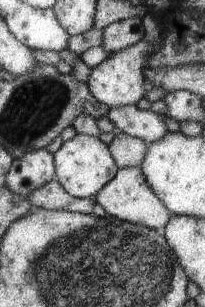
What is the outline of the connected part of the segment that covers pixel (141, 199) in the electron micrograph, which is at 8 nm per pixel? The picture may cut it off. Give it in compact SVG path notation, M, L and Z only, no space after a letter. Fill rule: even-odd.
M127 167L118 169L117 174L94 196L96 203L100 204L107 216L118 218L134 225L141 225L153 230L162 231L172 217L169 208L159 200L159 197L147 184L140 167Z

